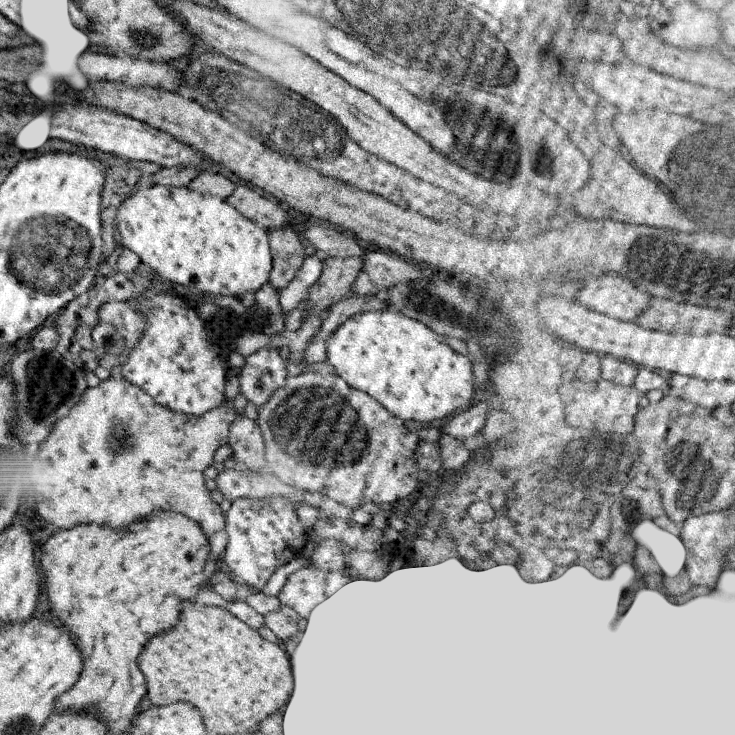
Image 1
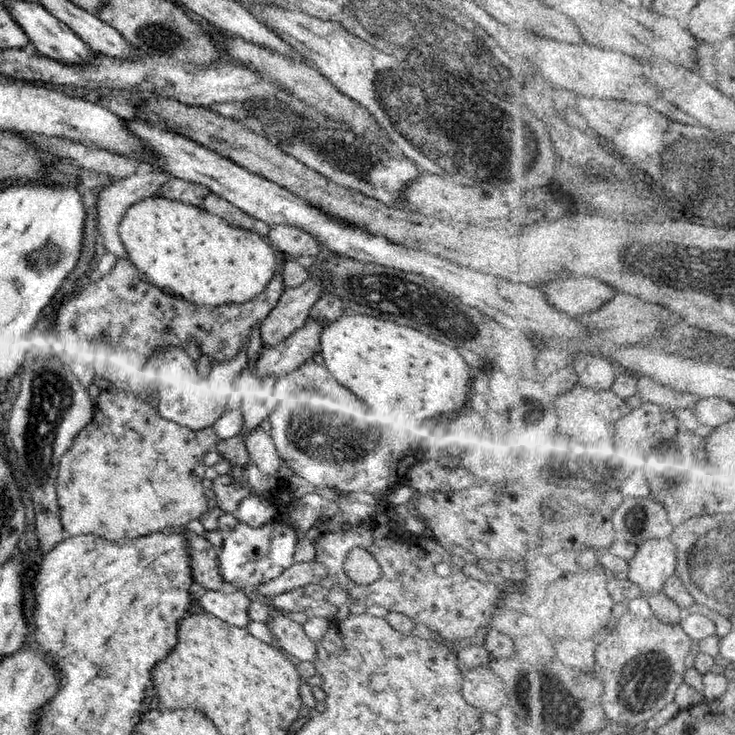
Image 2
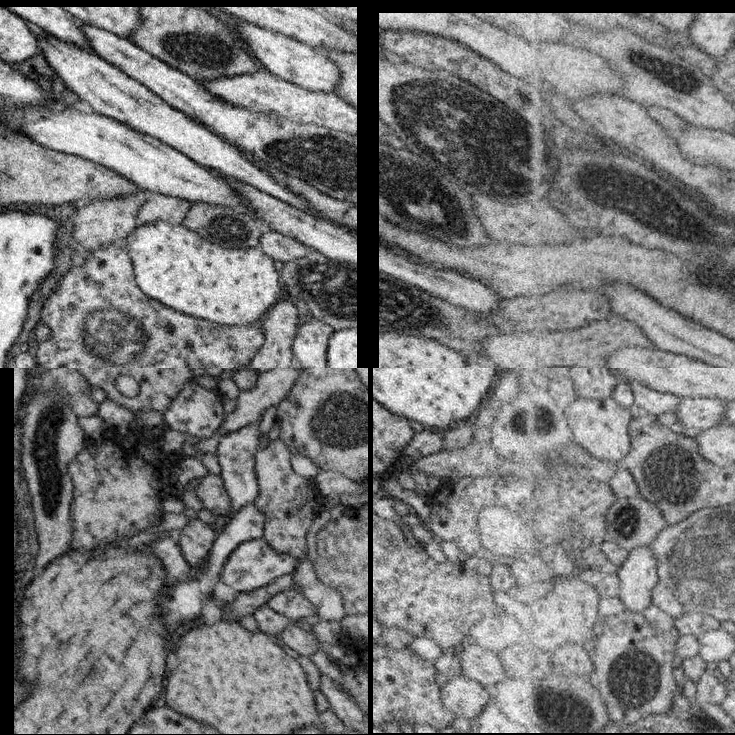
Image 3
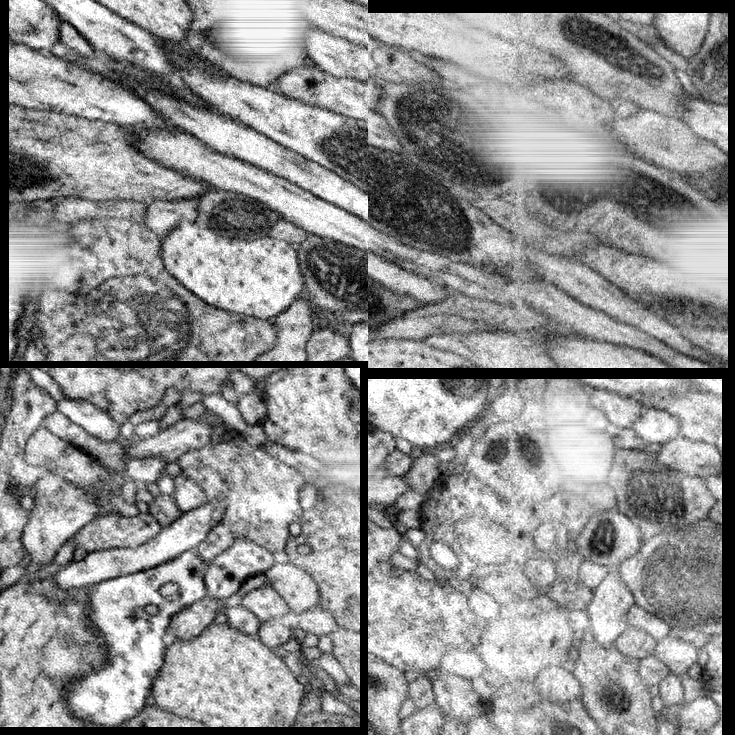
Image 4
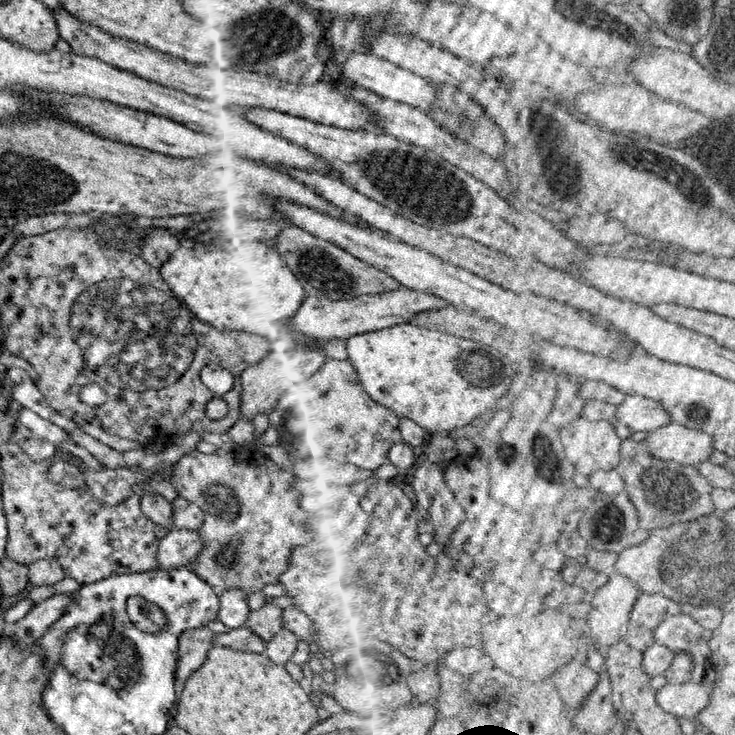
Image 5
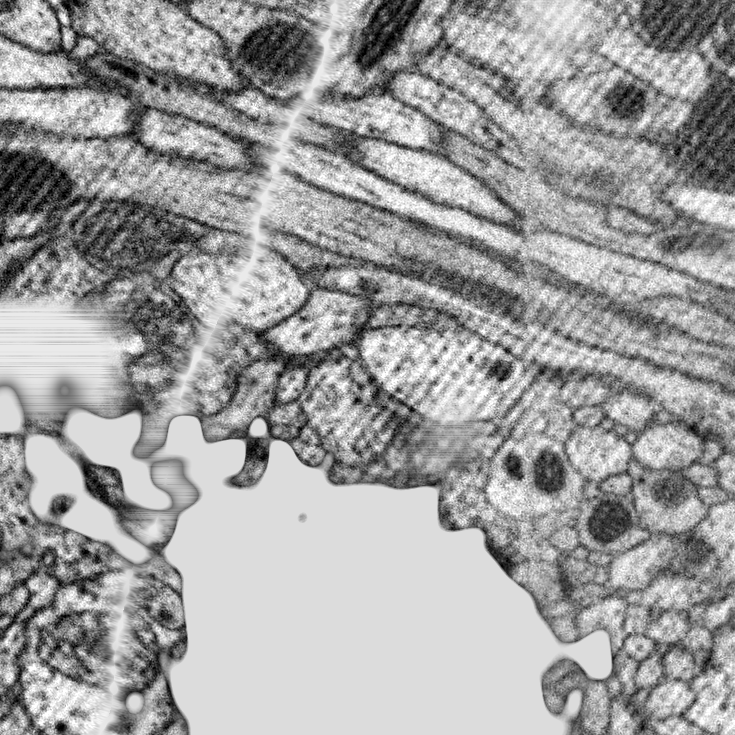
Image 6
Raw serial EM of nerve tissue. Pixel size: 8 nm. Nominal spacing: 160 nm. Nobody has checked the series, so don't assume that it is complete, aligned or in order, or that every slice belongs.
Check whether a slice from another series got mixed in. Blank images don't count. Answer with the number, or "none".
none

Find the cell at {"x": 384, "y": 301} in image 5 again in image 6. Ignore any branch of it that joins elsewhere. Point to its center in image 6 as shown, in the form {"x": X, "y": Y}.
{"x": 329, "y": 318}

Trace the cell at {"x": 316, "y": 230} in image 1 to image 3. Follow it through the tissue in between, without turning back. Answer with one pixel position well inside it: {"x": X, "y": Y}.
{"x": 276, "y": 247}

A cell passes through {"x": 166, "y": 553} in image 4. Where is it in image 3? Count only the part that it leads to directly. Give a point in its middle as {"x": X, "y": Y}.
{"x": 235, "y": 454}

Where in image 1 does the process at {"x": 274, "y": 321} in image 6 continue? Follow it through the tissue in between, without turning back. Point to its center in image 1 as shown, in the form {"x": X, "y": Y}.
{"x": 191, "y": 239}

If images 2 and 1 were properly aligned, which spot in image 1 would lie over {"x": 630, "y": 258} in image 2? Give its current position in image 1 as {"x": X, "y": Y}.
{"x": 638, "y": 259}

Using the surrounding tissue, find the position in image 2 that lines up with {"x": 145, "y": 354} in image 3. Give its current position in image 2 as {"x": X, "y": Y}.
{"x": 147, "y": 347}

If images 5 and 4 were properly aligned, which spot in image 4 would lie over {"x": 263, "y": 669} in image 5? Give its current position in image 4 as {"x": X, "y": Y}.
{"x": 254, "y": 654}

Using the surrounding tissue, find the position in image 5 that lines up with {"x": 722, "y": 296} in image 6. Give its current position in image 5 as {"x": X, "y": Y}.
{"x": 719, "y": 297}

